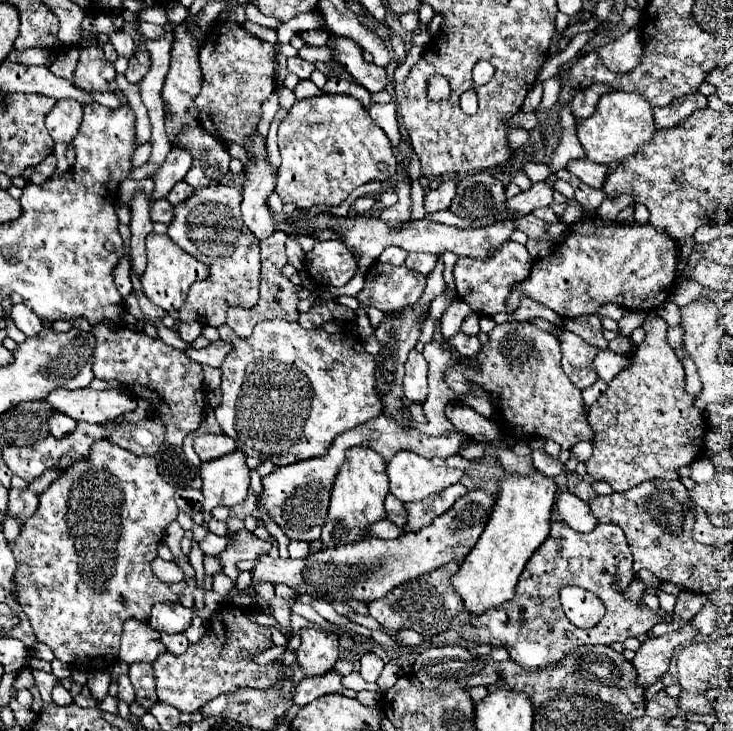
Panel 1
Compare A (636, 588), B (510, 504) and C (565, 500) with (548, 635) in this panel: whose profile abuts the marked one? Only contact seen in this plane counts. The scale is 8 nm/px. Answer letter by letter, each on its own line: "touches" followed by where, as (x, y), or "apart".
A: touches (626, 598)
B: touches (518, 577)
C: touches (577, 530)

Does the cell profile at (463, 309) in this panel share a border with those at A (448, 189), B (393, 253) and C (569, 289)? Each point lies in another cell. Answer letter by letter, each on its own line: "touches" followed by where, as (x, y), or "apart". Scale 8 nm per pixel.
A: apart
B: apart
C: apart

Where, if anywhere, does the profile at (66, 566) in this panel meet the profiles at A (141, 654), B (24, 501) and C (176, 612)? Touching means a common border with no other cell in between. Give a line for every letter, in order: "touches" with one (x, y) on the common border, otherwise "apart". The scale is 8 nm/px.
A: touches (121, 631)
B: touches (34, 512)
C: touches (160, 602)

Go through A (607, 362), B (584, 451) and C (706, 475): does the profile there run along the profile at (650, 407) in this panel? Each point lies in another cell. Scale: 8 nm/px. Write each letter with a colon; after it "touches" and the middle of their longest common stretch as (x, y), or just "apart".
A: touches (621, 370)
B: touches (591, 451)
C: touches (695, 461)

